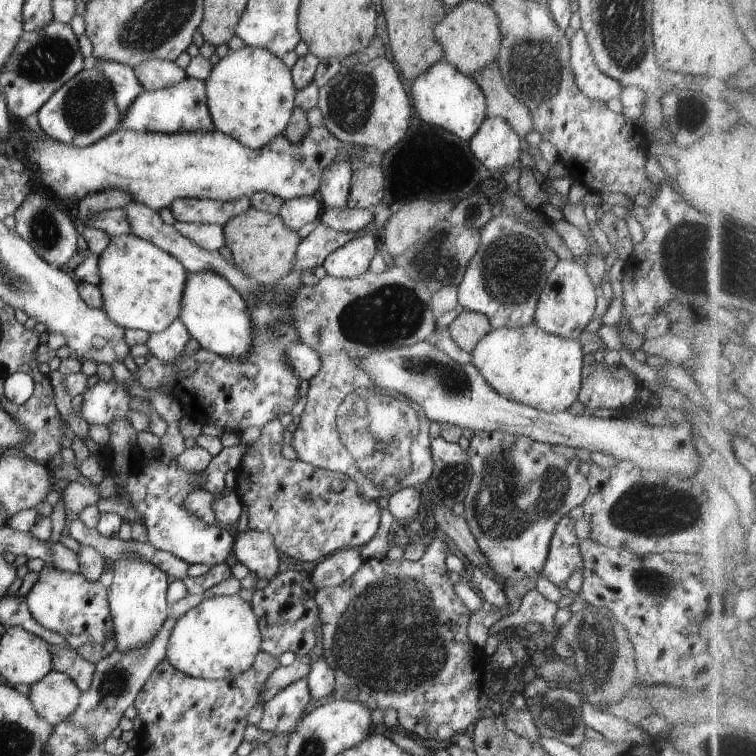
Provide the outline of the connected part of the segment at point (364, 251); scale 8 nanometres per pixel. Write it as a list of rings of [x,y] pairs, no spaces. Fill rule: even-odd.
[[[374,233],[354,236],[344,246],[328,254],[322,266],[328,276],[346,279],[356,278],[369,271],[375,255],[381,250]]]

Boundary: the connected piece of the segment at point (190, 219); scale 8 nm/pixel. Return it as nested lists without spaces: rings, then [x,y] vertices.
[[[241,197],[231,202],[177,199],[169,208],[176,221],[200,225],[214,224],[222,227],[234,216],[244,214],[248,208],[251,208],[251,204],[248,197]]]

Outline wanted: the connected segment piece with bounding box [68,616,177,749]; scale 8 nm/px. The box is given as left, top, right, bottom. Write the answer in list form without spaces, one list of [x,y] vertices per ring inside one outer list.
[[[169,616],[162,624],[162,628],[156,632],[156,636],[152,638],[152,642],[148,642],[140,648],[134,648],[132,652],[126,652],[126,654],[115,649],[95,665],[92,686],[86,692],[82,692],[80,705],[76,708],[76,712],[72,712],[68,716],[68,722],[76,724],[76,728],[82,728],[92,738],[94,749],[103,748],[107,737],[119,726],[126,709],[134,705],[134,700],[136,700],[140,688],[148,681],[148,676],[156,670],[156,666],[162,660],[166,659],[168,638],[172,634],[176,620],[177,618],[174,616]]]

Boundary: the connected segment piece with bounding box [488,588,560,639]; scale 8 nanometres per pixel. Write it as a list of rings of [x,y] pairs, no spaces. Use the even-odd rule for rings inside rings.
[[[535,588],[524,594],[521,604],[514,613],[501,618],[490,628],[488,636],[499,634],[505,637],[507,631],[512,628],[524,628],[527,623],[531,622],[542,625],[545,634],[551,635],[554,639],[560,638],[559,628],[555,622],[558,609],[554,601],[547,600],[538,592],[538,588]]]

